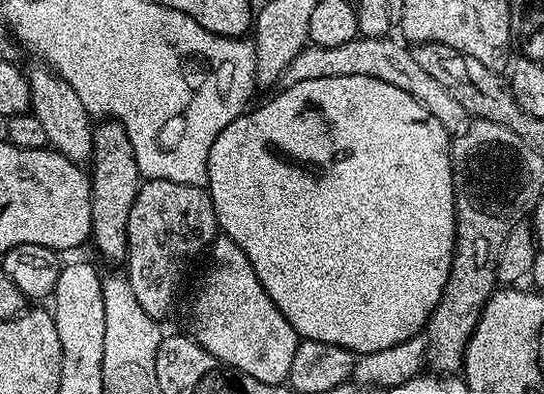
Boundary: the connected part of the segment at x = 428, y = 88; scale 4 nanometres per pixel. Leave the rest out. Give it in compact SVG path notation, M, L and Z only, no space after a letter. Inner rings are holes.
M359 36L357 40L344 42L344 46L310 44L302 48L300 54L296 54L296 58L292 58L288 70L284 70L282 75L281 87L290 88L296 82L308 82L312 78L348 78L349 76L376 78L416 98L416 102L420 102L420 106L424 106L424 110L428 110L432 118L437 118L440 126L444 126L447 132L451 134L461 132L468 123L464 106L460 106L460 102L456 102L456 98L452 98L452 94L448 94L448 90L444 90L444 86L440 86L436 78L431 78L424 71L423 67L416 62L413 51L401 39L398 39L399 41L394 39L390 36L380 38Z

